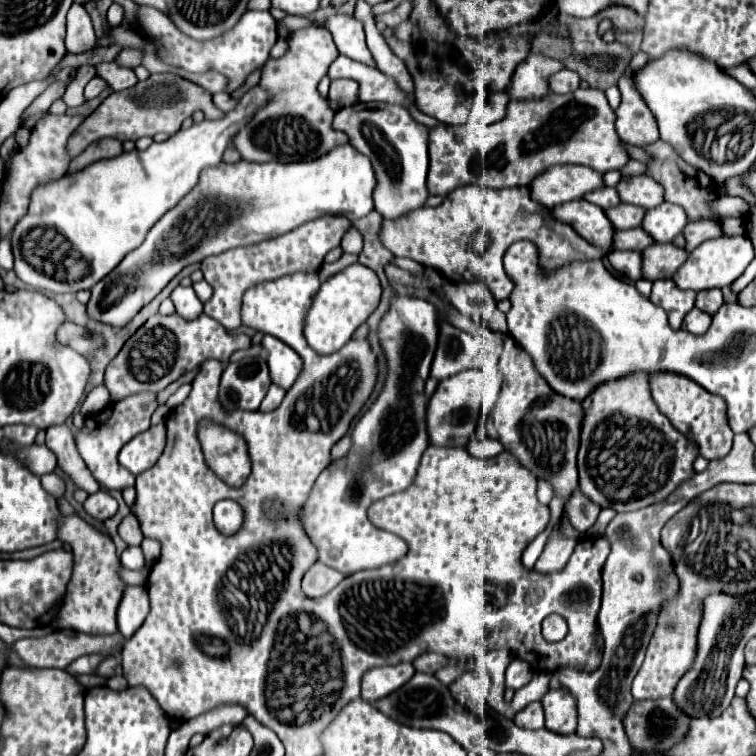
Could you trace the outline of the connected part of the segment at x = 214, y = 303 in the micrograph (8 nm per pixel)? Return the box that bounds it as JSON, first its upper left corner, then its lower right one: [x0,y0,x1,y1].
[201,216,351,330]

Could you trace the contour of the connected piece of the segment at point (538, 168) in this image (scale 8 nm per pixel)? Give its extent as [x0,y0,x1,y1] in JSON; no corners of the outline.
[427,88,627,196]

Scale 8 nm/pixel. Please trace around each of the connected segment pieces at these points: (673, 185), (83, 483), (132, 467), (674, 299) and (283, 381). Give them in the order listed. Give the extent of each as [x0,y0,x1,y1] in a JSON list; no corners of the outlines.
[[643,140,745,236],[45,426,101,494],[119,424,165,476],[649,278,695,330],[263,334,303,390]]

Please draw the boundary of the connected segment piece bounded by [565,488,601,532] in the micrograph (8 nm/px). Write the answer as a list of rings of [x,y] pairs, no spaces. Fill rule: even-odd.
[[[579,488],[573,492],[573,496],[569,498],[567,506],[565,506],[565,512],[567,512],[567,518],[571,522],[571,526],[577,530],[577,532],[587,532],[595,520],[597,520],[597,514],[599,514],[599,506],[593,504],[589,498],[585,498]]]

